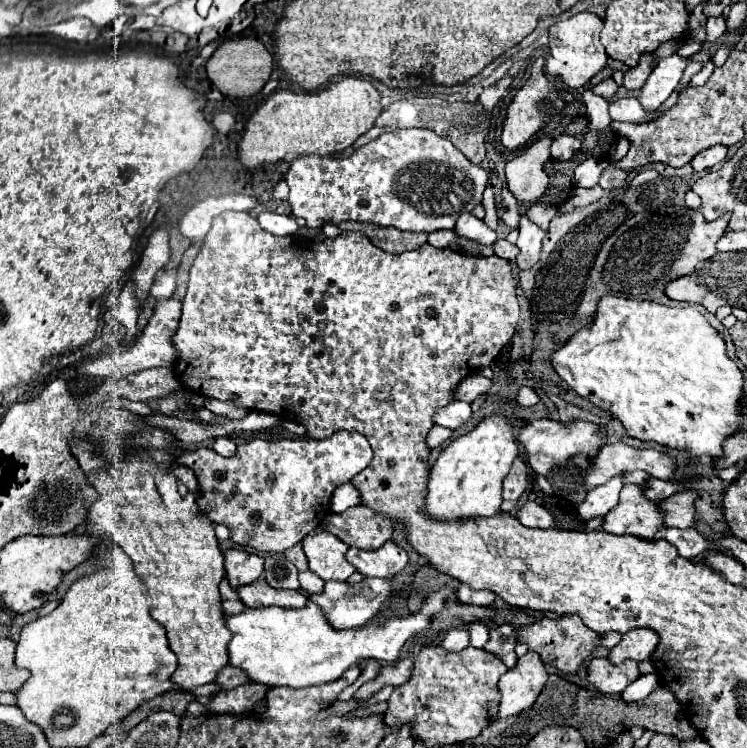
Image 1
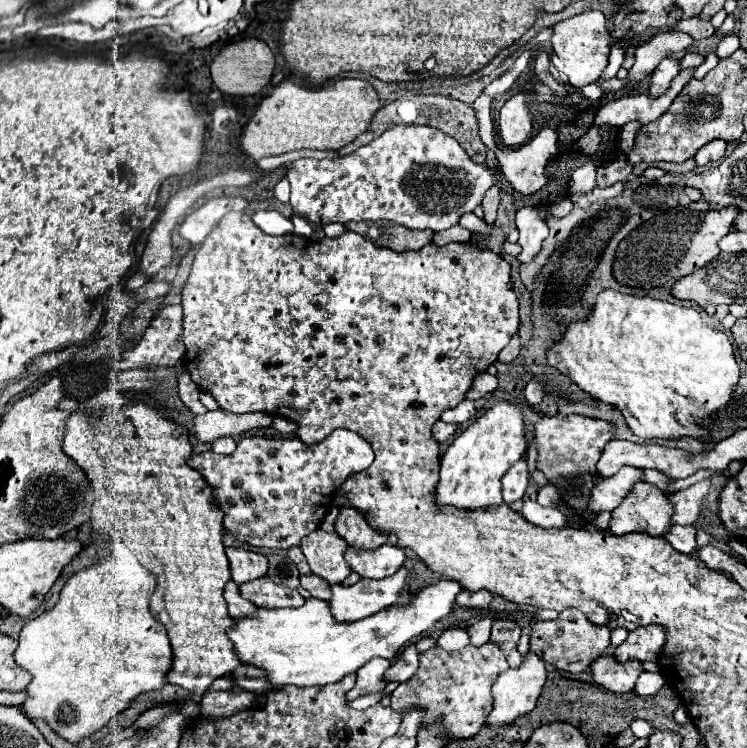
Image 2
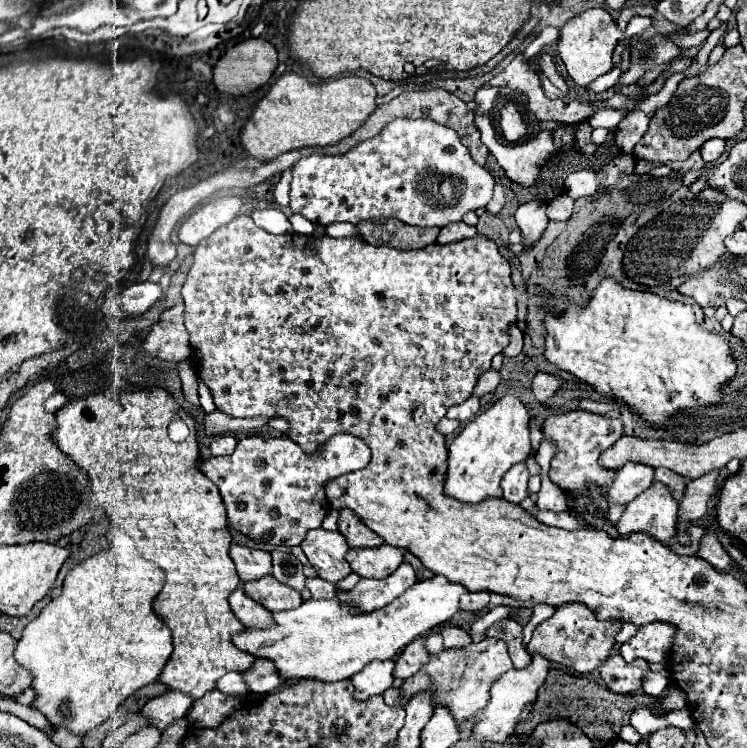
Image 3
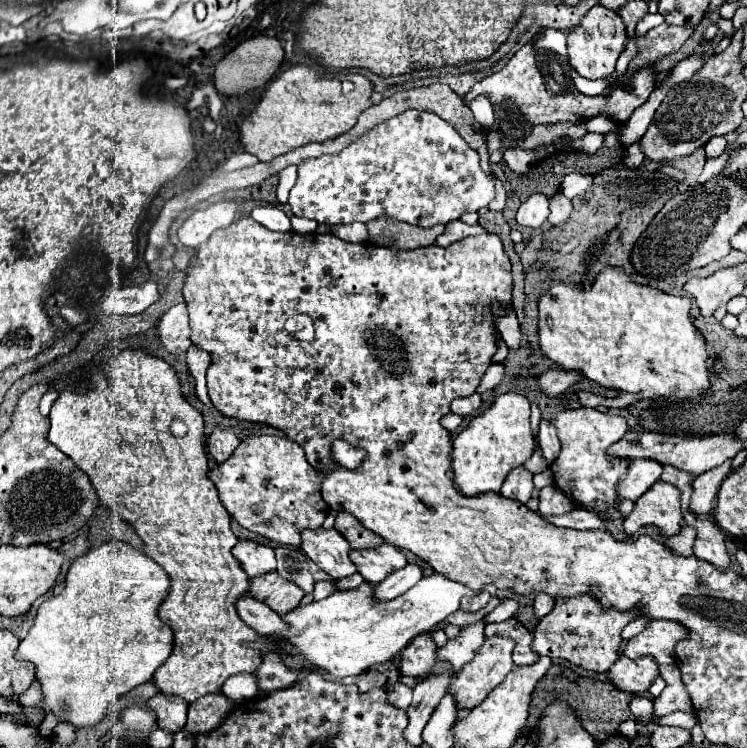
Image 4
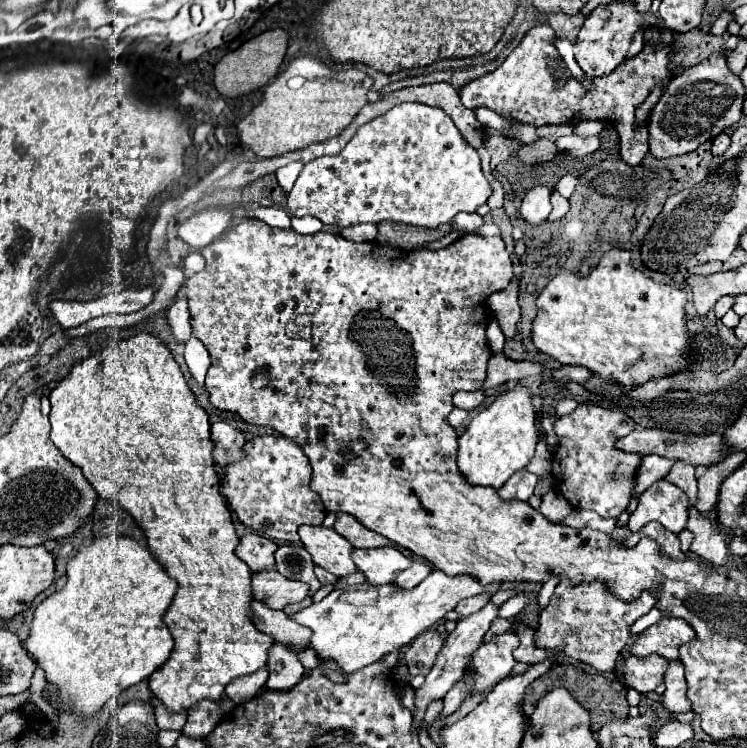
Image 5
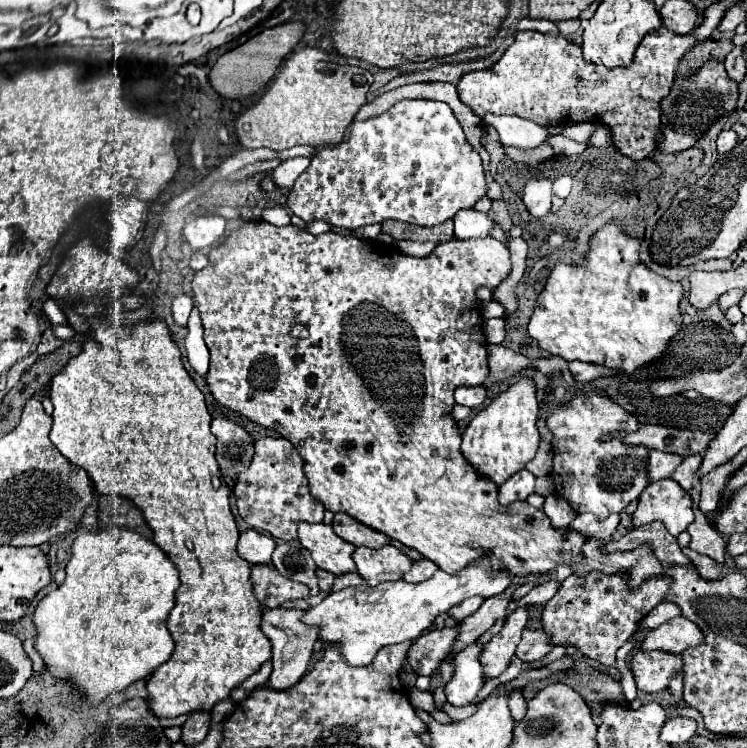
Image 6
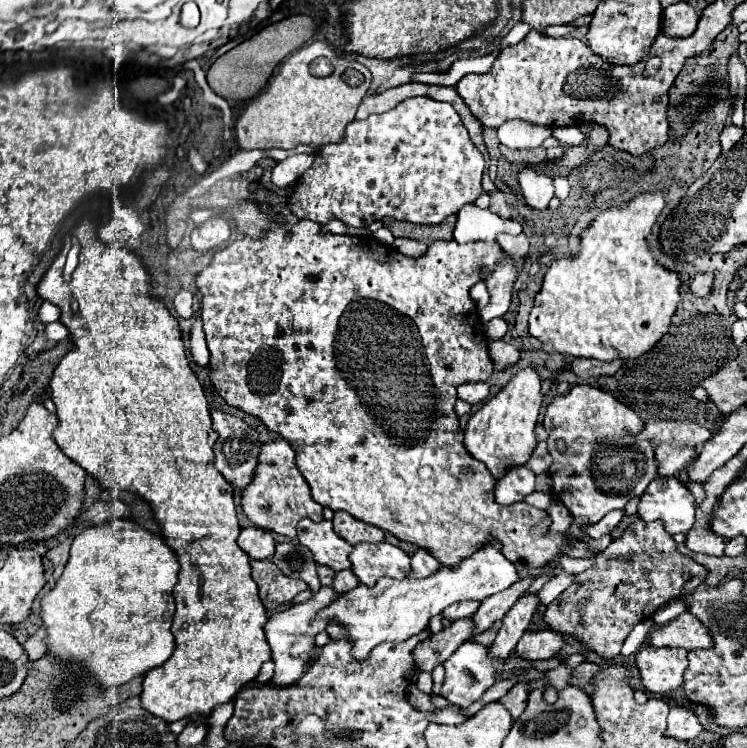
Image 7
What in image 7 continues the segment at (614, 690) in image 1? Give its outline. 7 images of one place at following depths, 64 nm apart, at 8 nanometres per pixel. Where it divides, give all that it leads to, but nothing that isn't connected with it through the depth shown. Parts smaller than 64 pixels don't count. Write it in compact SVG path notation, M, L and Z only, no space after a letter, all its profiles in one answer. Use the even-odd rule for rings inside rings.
M646 646L636 652L636 668L640 672L642 686L654 694L666 694L678 690L684 682L684 670L688 666L688 652L680 648L652 648Z

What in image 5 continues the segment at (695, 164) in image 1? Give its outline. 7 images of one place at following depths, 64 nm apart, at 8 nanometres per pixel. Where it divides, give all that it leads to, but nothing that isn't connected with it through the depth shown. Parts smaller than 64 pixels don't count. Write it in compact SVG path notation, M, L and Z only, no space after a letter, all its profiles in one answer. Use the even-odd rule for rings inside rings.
M720 134L720 136L716 136L716 138L712 140L710 152L712 152L712 156L722 156L722 152L724 152L728 146L730 146L730 136Z

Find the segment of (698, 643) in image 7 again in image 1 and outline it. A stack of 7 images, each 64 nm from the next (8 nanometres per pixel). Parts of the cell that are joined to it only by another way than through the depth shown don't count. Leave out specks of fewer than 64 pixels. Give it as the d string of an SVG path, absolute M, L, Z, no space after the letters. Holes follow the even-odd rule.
M630 630L626 634L622 634L622 640L608 652L608 660L612 664L620 664L624 660L650 660L650 656L656 650L656 632L654 630Z

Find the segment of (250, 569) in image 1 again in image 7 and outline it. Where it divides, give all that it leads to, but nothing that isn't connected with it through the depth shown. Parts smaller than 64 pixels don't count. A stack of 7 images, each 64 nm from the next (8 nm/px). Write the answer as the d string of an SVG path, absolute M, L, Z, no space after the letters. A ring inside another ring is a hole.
M244 528L238 536L238 546L252 560L268 560L274 554L276 542L268 530L260 528Z

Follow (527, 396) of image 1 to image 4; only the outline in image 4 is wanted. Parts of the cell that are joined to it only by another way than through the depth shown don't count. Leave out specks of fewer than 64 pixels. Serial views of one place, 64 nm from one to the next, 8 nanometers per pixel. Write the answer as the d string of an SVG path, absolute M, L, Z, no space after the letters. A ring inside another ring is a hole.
M548 370L538 376L538 388L546 396L558 396L562 394L568 386L580 380L580 374L576 372L566 372L566 370Z

